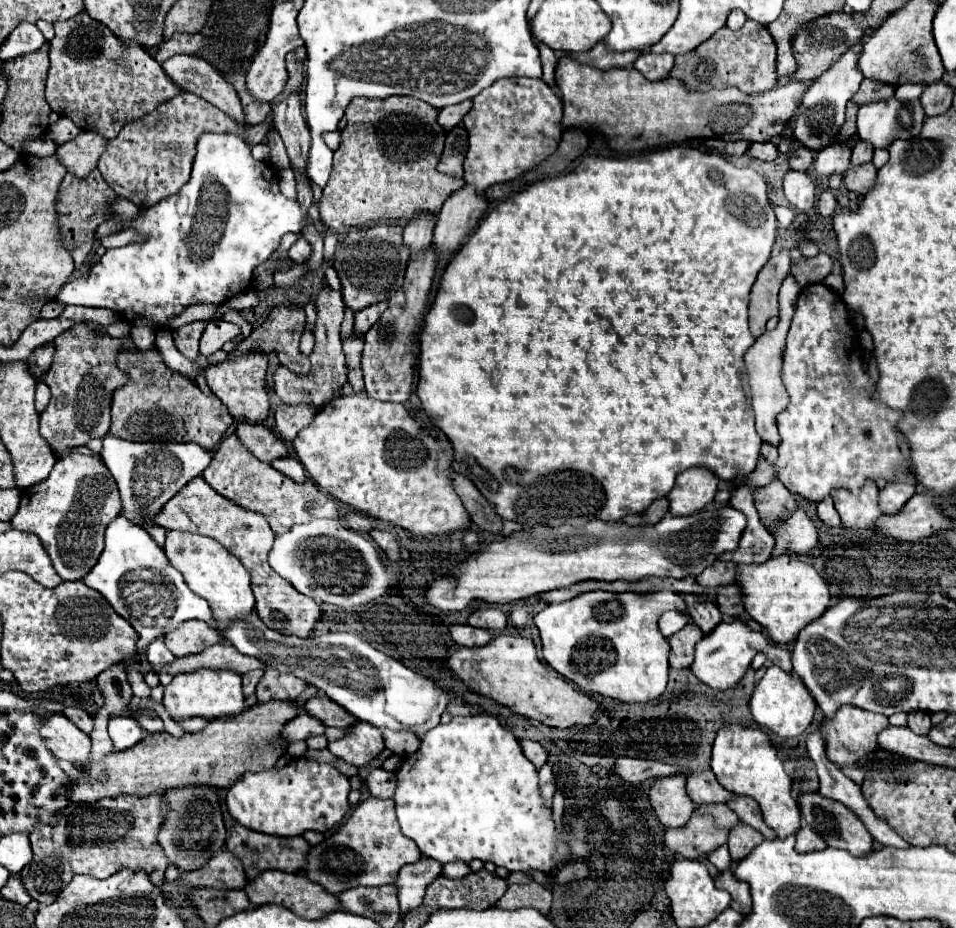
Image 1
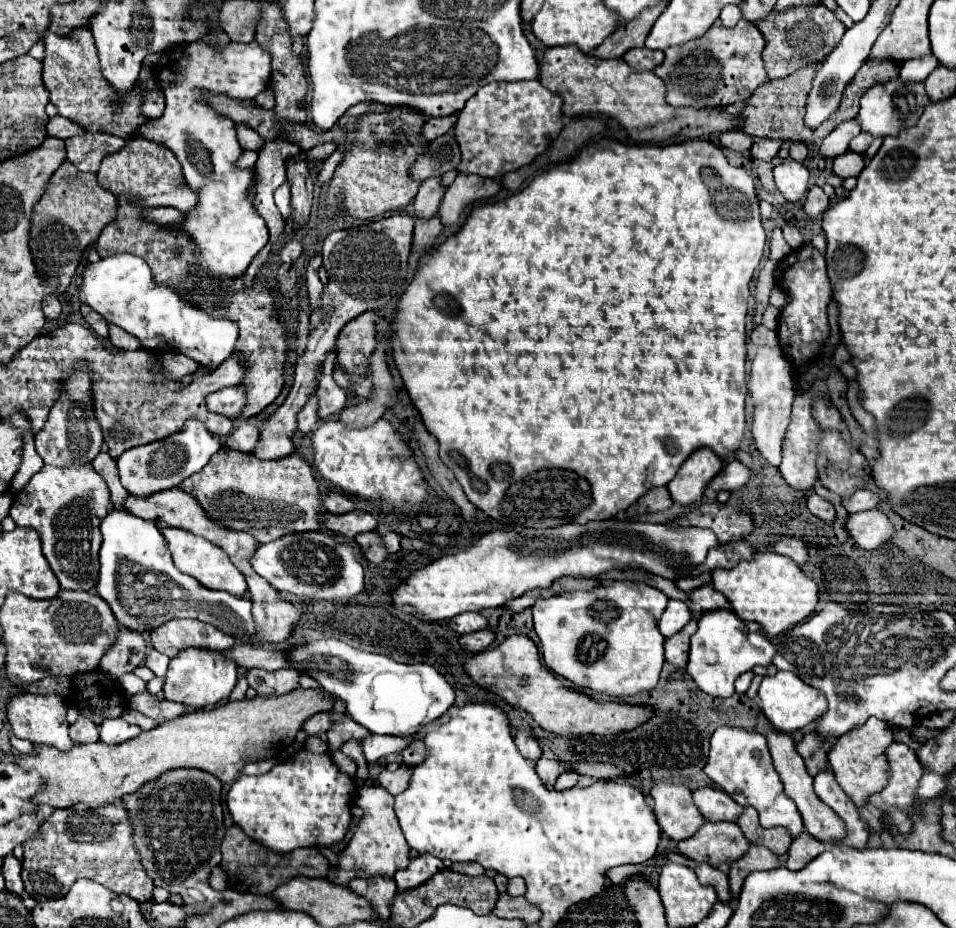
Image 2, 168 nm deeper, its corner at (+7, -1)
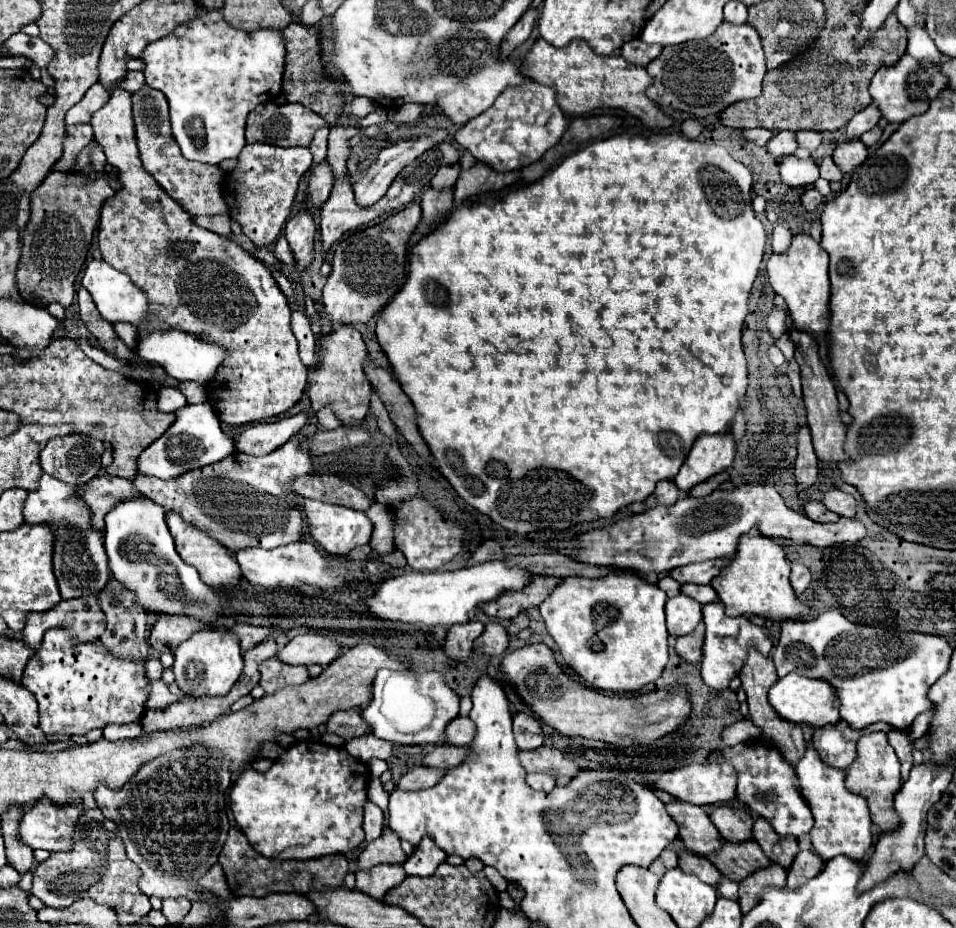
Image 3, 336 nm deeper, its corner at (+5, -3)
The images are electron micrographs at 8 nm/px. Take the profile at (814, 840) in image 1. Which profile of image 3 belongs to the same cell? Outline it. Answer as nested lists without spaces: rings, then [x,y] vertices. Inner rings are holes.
[[[806,850],[806,852],[800,852],[796,858],[794,858],[794,864],[792,868],[788,870],[788,888],[790,890],[796,890],[800,886],[804,886],[810,878],[814,878],[824,866],[824,860],[818,858],[812,850]]]

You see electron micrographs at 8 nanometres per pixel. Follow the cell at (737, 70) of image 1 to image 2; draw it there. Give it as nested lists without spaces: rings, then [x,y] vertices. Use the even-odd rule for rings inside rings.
[[[742,18],[734,28],[712,26],[702,38],[664,50],[666,60],[654,74],[664,80],[666,102],[672,106],[730,106],[738,100],[748,100],[756,88],[768,82],[762,62],[764,46],[766,42],[758,28]]]

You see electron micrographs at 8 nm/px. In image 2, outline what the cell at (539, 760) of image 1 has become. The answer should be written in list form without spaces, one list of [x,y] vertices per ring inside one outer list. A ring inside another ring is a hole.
[[[518,730],[518,732],[516,732],[516,736],[514,736],[514,742],[516,742],[516,748],[518,748],[518,750],[528,758],[528,760],[536,762],[536,760],[542,756],[538,742],[536,742],[528,732]]]

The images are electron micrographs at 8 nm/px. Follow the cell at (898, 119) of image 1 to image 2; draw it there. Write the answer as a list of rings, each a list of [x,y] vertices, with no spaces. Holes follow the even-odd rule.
[[[900,78],[890,80],[888,84],[872,86],[860,100],[860,112],[858,122],[862,126],[862,132],[872,134],[874,138],[886,138],[886,136],[898,136],[902,128],[912,128],[924,106],[928,104],[928,94],[924,90],[924,84],[900,84]]]

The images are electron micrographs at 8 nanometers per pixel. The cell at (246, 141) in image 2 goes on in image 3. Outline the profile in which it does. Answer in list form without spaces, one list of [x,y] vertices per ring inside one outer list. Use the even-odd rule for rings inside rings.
[[[246,144],[238,156],[238,166],[224,174],[222,194],[228,204],[230,218],[240,224],[242,232],[256,246],[268,246],[276,242],[290,218],[298,182],[310,166],[312,154],[306,146],[278,148],[272,144]]]

